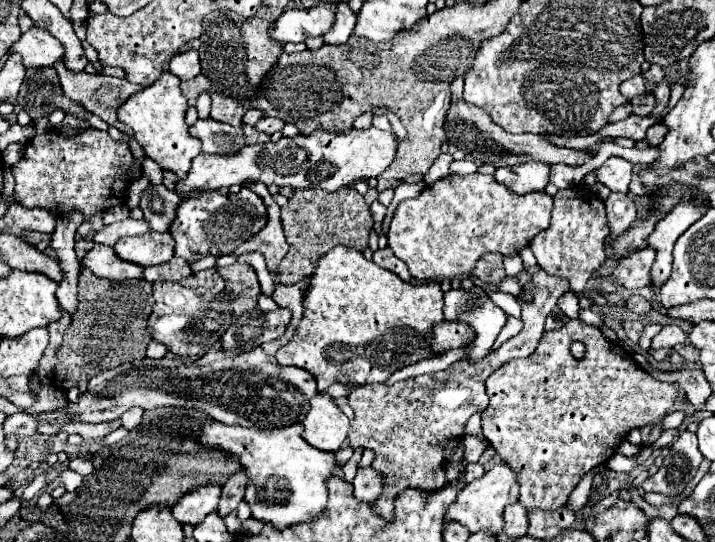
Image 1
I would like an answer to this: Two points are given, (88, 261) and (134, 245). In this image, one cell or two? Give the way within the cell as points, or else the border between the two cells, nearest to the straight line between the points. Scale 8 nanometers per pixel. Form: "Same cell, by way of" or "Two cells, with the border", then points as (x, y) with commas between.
Two cells, with the border (113, 247), (120, 259), (127, 260), (127, 262), (132, 262), (136, 265), (140, 264), (140, 267), (145, 267)

